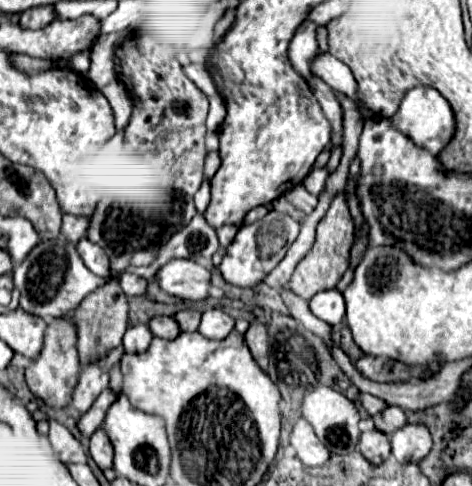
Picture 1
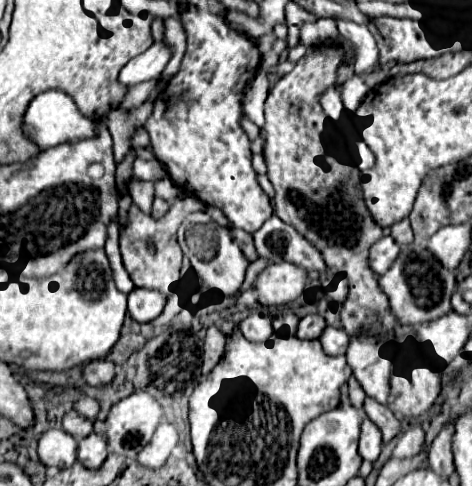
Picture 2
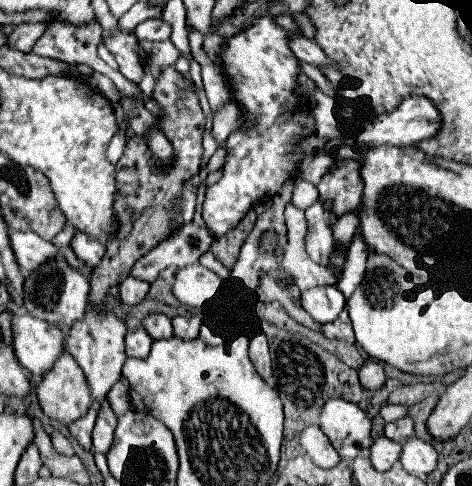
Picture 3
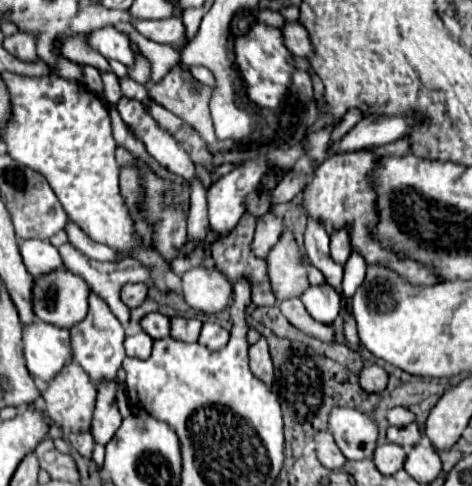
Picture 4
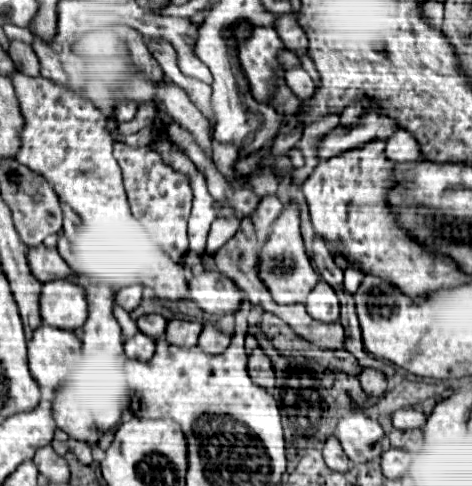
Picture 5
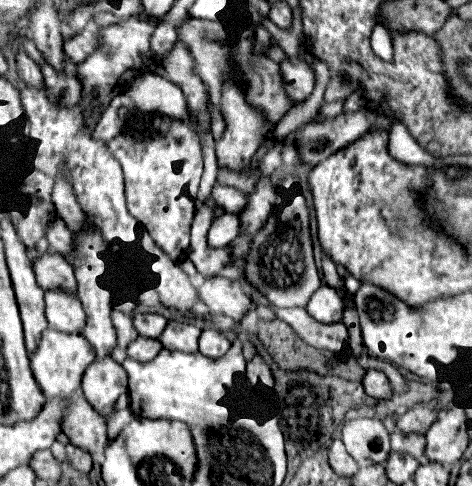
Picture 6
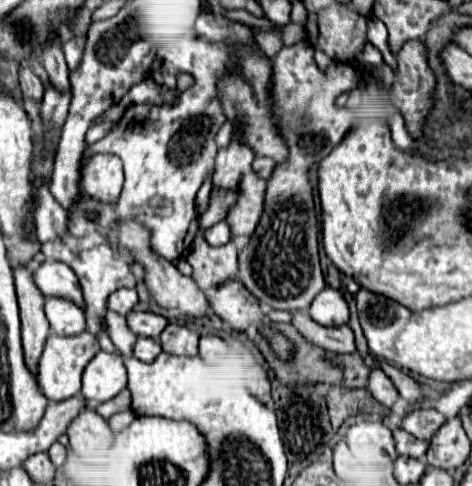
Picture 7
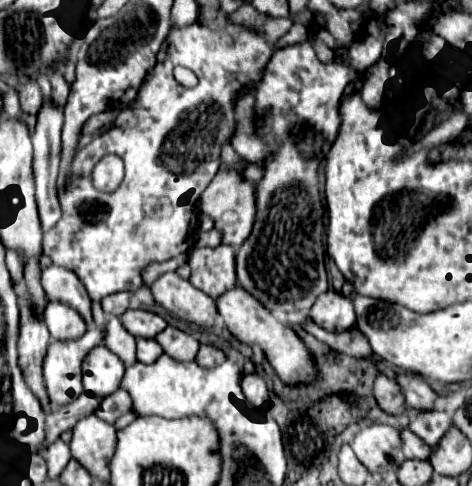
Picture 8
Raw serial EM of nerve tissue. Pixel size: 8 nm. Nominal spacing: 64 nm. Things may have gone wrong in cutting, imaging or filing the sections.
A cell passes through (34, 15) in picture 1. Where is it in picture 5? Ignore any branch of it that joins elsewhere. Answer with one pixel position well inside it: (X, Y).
(23, 54)

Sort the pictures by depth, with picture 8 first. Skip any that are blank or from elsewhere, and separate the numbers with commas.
8, 7, 6, 5, 4, 3, 2, 1

